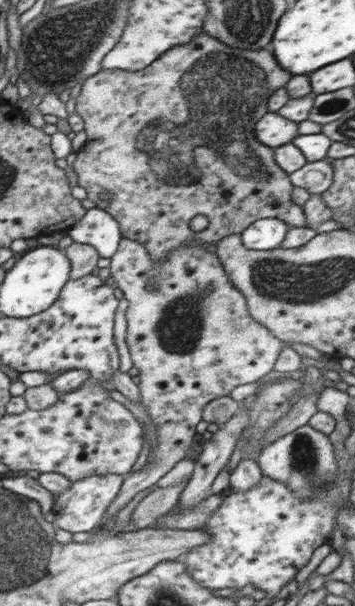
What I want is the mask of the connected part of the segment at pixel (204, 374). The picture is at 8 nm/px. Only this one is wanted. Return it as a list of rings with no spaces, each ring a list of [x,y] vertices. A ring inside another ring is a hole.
[[[128,238],[119,242],[119,247],[115,251],[115,255],[110,258],[110,271],[109,276],[114,278],[114,284],[122,291],[124,300],[128,302],[127,308],[124,313],[126,319],[126,335],[125,342],[130,353],[130,359],[132,360],[132,368],[136,368],[138,371],[139,382],[137,384],[139,390],[139,401],[144,406],[145,412],[153,420],[155,424],[155,442],[153,442],[152,449],[150,449],[151,458],[148,458],[145,465],[138,471],[134,471],[132,474],[124,476],[119,491],[116,493],[116,498],[113,502],[110,502],[108,508],[104,509],[102,524],[113,519],[118,510],[122,510],[123,507],[132,500],[133,496],[136,496],[138,492],[152,486],[160,476],[164,476],[178,461],[184,460],[184,450],[187,450],[188,445],[193,444],[194,440],[194,426],[200,422],[200,412],[203,412],[202,408],[205,408],[206,402],[214,401],[216,398],[220,398],[230,394],[230,390],[240,384],[250,384],[250,382],[256,382],[258,378],[262,378],[264,374],[268,374],[272,370],[272,364],[282,348],[282,342],[276,338],[267,327],[260,323],[258,320],[251,317],[247,310],[247,300],[242,297],[240,291],[236,290],[234,284],[232,284],[228,274],[224,272],[223,264],[218,262],[218,256],[212,256],[210,252],[206,252],[205,246],[198,241],[193,241],[191,246],[184,244],[182,247],[176,247],[176,250],[168,254],[167,257],[156,260],[156,266],[160,266],[160,270],[152,270],[152,264],[148,260],[148,254],[144,250],[142,244],[138,242],[132,242]]]

